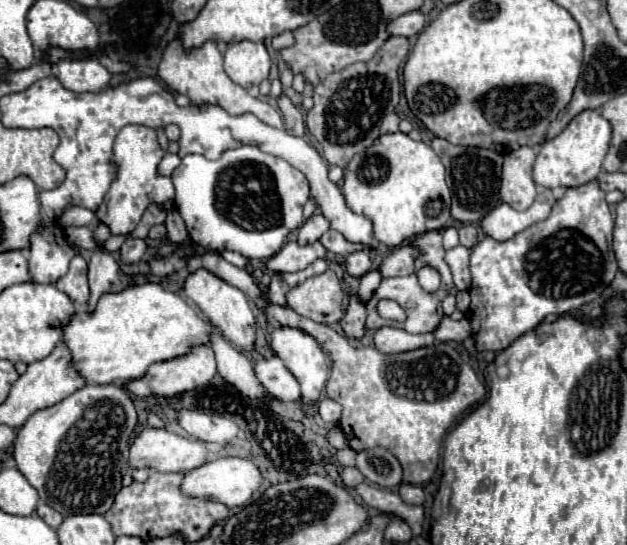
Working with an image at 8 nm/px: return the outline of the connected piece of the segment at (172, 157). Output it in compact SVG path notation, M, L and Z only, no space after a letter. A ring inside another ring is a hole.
M165 154L163 156L163 160L159 162L159 174L163 174L163 176L171 176L173 174L173 170L179 166L179 162L181 162L181 158L177 156L177 154Z

